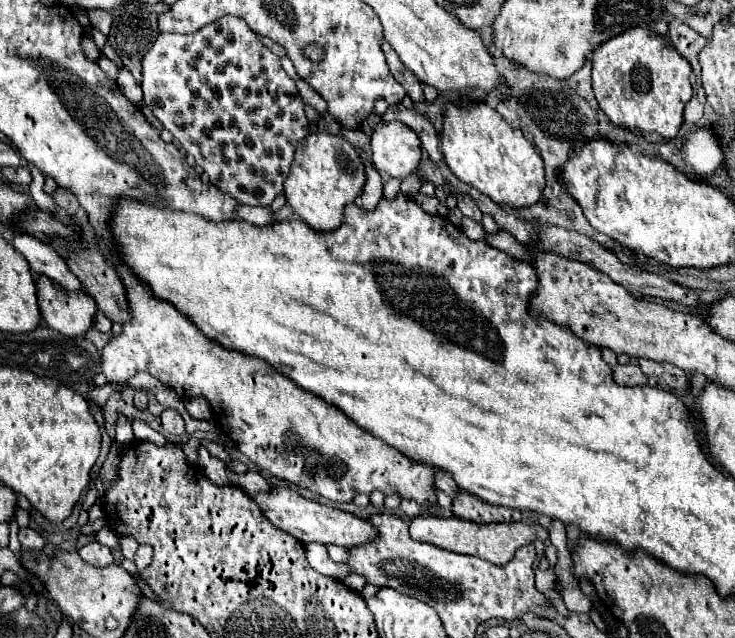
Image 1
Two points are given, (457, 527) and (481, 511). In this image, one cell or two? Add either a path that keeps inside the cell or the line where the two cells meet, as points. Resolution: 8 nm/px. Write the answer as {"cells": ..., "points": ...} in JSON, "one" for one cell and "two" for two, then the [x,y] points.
{"cells":"two","points":[[454,515],[458,518],[465,518],[480,524],[492,522],[514,523],[525,519]]}

